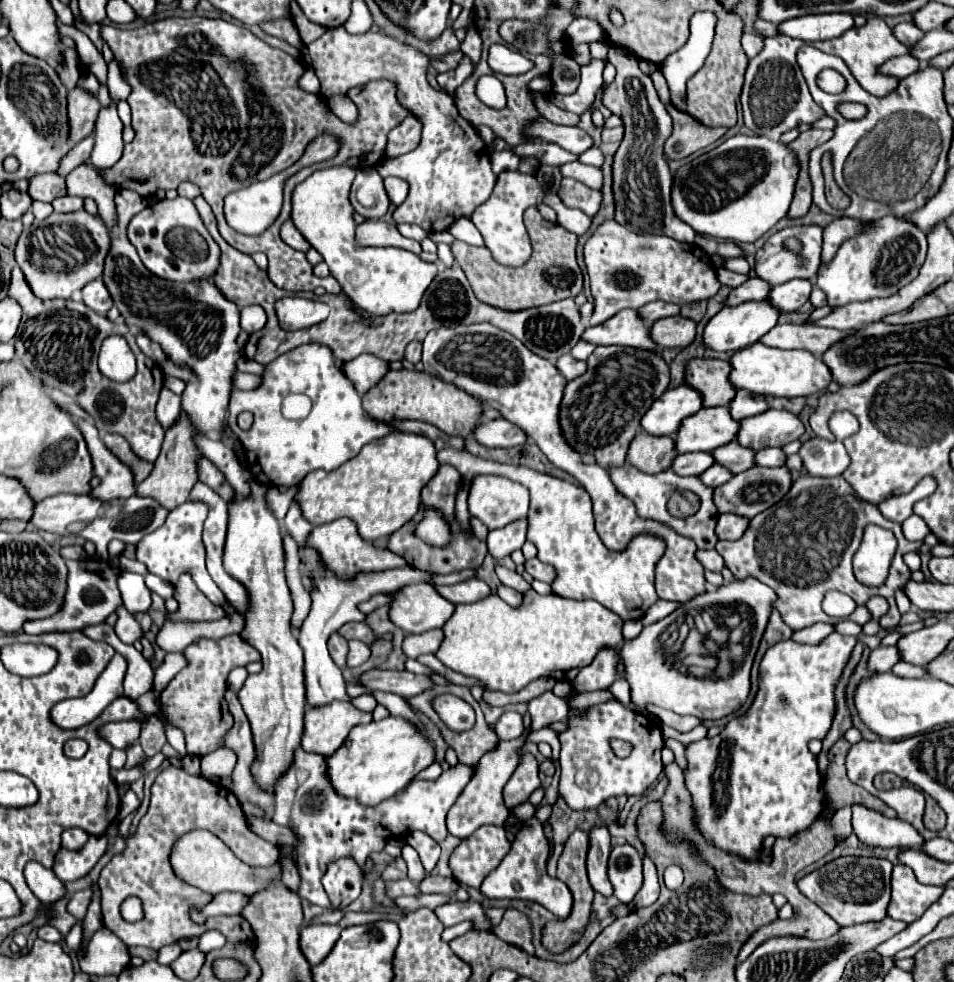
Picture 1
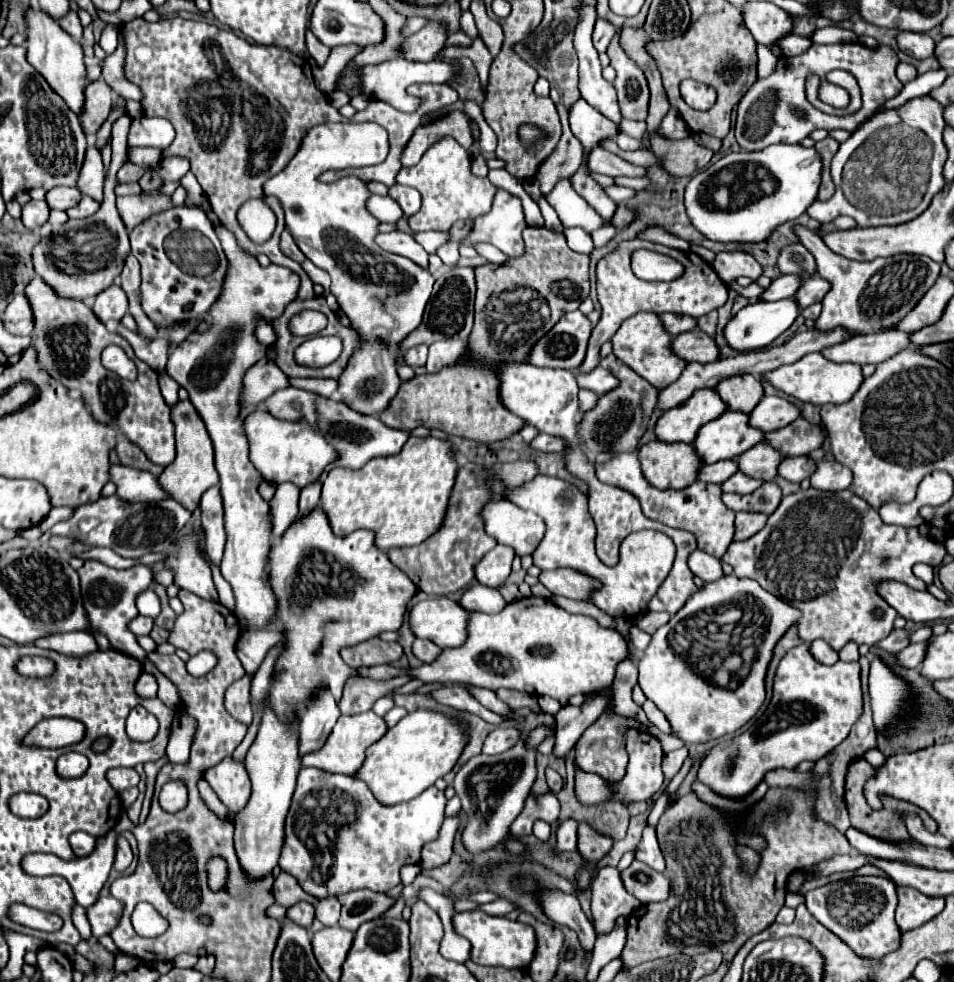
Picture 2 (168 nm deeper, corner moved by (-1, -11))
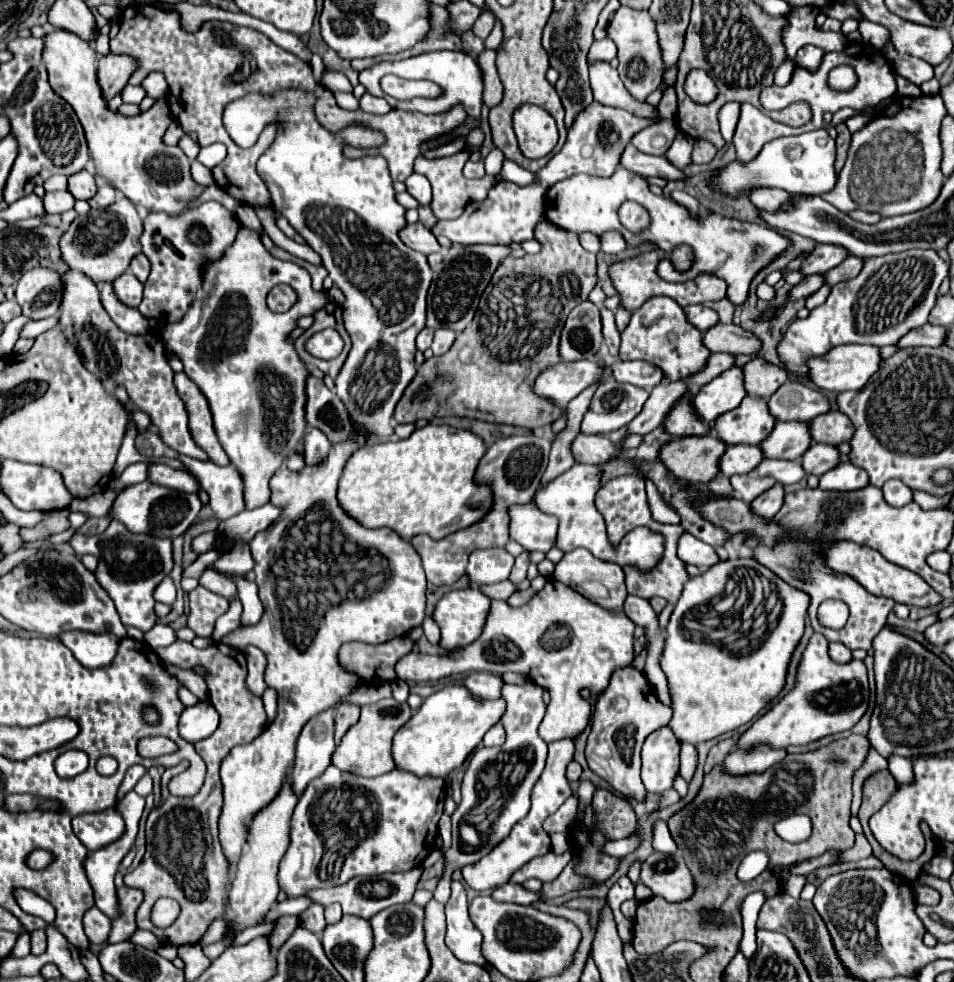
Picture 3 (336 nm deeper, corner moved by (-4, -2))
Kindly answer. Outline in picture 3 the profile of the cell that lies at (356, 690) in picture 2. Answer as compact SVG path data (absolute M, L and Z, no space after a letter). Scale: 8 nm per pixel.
M340 702L338 710L336 710L336 742L340 742L340 738L344 736L344 730L348 730L348 726L358 722L358 716L360 716L358 704Z

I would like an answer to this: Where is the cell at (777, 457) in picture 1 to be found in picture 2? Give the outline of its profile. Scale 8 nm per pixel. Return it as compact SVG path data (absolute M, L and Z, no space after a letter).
M787 457L779 465L779 477L785 477L791 483L801 483L803 479L809 479L815 469L817 461L813 461L811 457Z

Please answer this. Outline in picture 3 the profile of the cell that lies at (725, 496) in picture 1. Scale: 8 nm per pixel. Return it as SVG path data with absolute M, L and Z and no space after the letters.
M752 474L732 476L730 482L732 482L738 498L746 504L750 504L756 496L760 496L762 492L766 492L768 488L772 488L776 484L776 480L772 480L772 478L756 478Z

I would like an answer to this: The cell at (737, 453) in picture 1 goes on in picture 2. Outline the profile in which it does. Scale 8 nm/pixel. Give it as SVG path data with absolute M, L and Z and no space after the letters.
M761 441L739 457L739 469L741 473L751 475L755 479L773 481L777 477L777 467L781 459L785 459L781 451L771 447L767 441Z

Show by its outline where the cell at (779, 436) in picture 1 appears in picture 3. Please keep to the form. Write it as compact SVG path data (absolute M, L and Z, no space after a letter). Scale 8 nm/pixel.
M830 410L828 414L820 414L818 418L812 418L808 426L814 442L836 446L840 442L848 442L848 438L852 436L852 422L848 420L848 416L844 416L838 410Z

